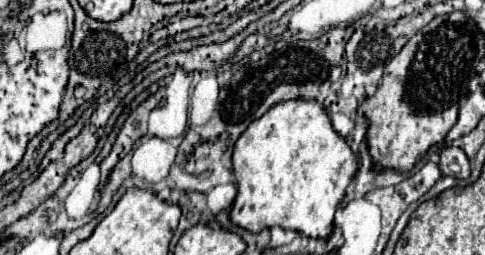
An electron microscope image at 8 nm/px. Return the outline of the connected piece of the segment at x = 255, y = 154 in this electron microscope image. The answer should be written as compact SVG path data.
M289 99L255 119L233 147L237 199L231 221L247 231L279 225L315 239L329 239L339 201L359 169L347 141L333 129L327 109L315 99Z

